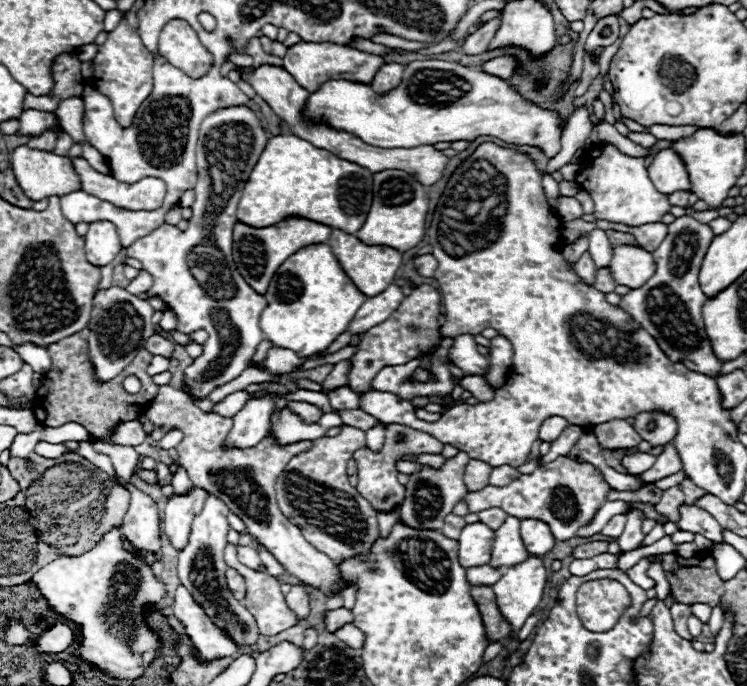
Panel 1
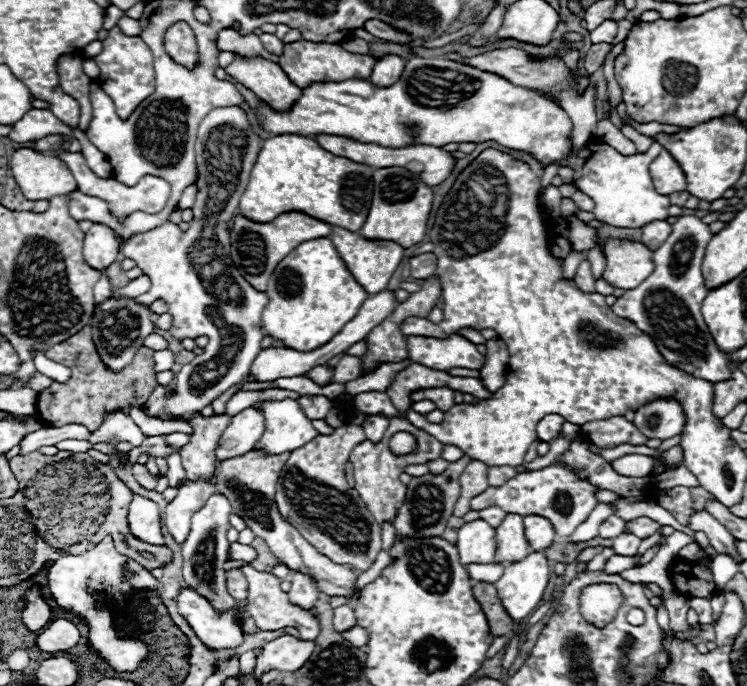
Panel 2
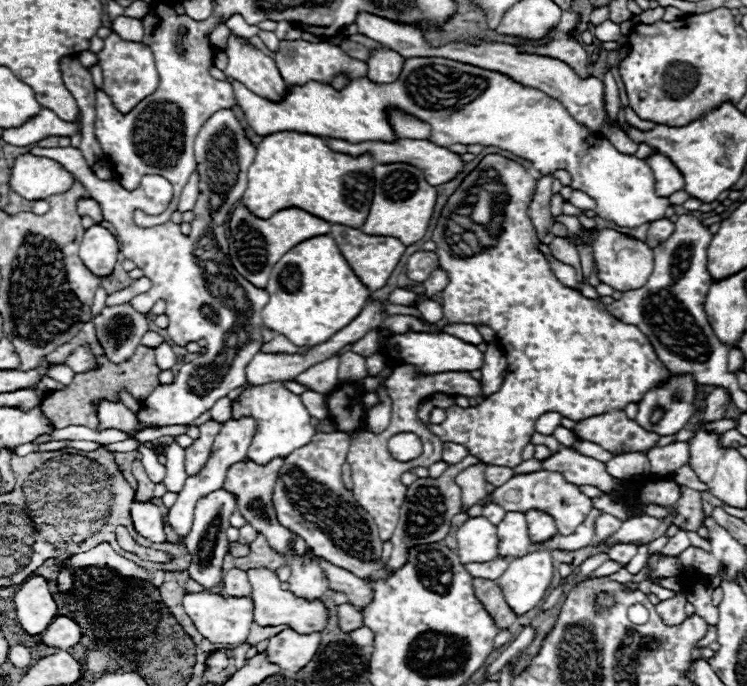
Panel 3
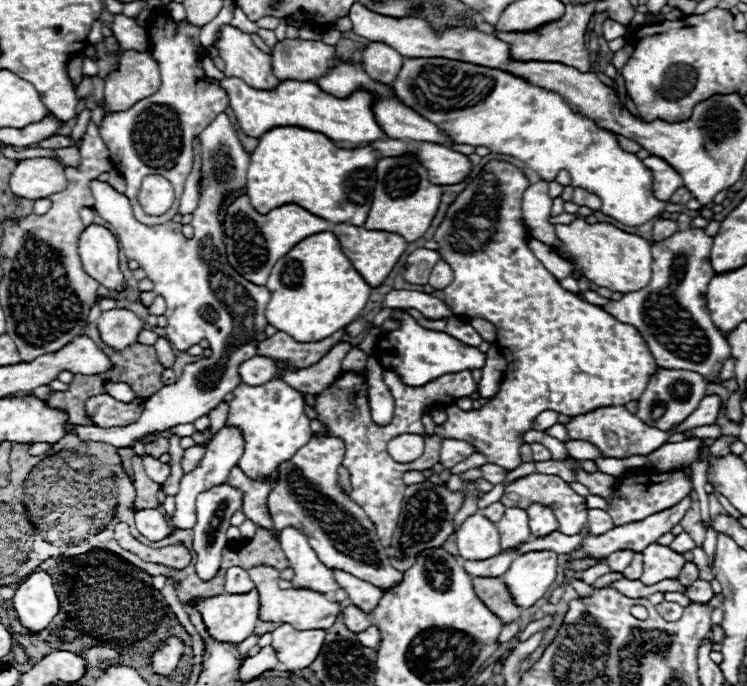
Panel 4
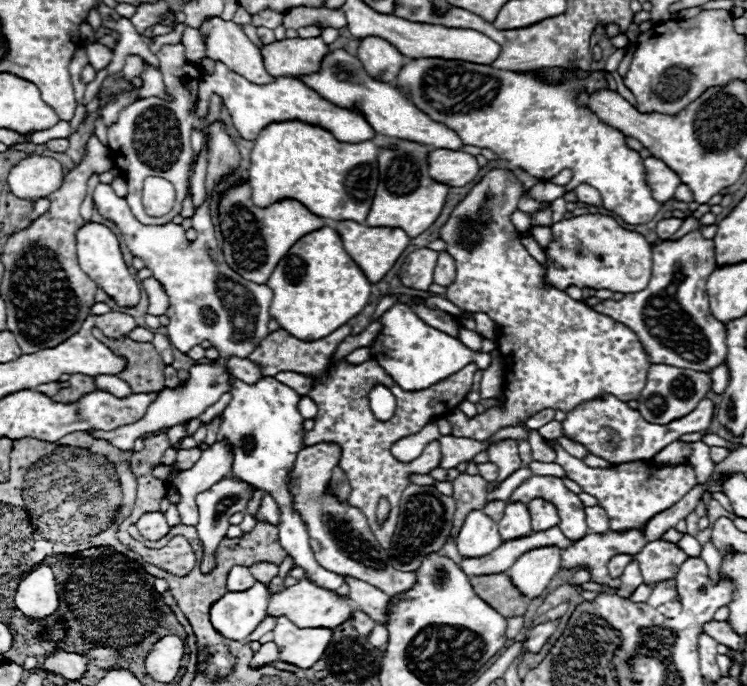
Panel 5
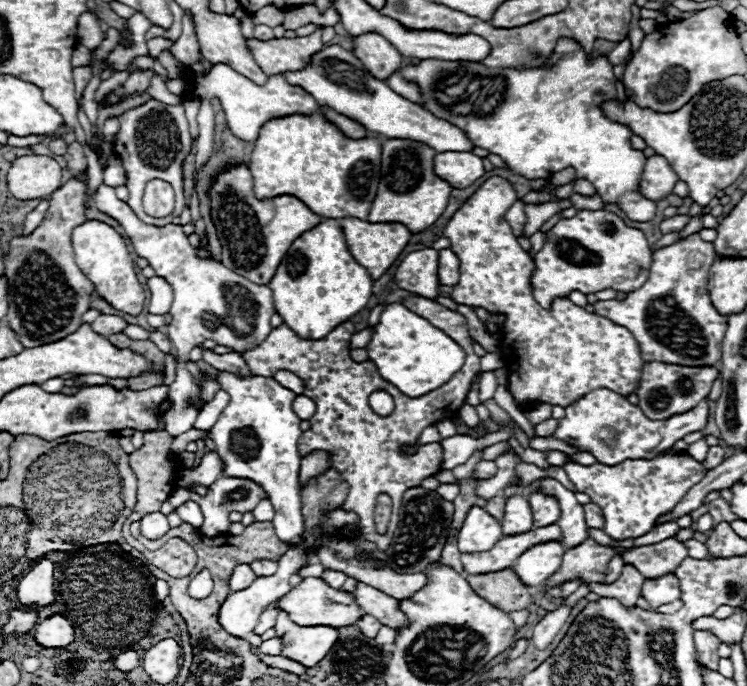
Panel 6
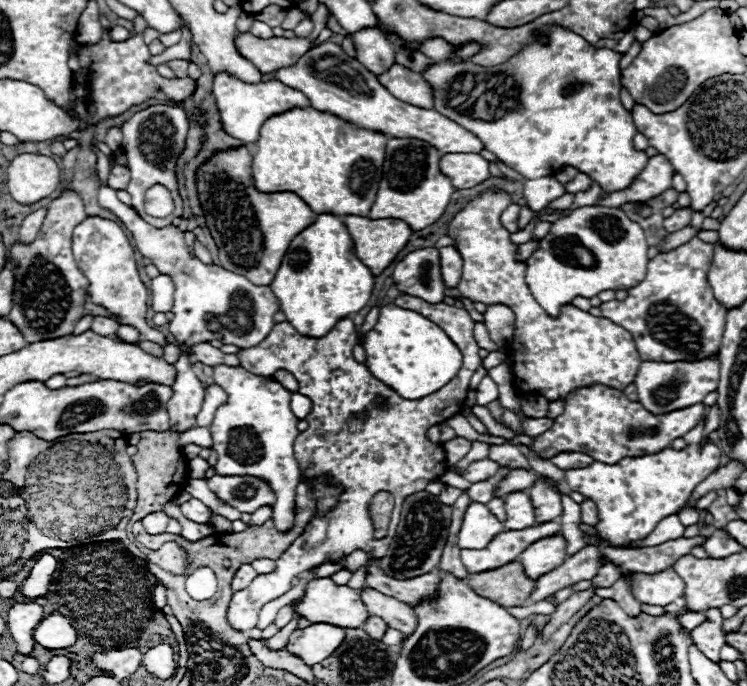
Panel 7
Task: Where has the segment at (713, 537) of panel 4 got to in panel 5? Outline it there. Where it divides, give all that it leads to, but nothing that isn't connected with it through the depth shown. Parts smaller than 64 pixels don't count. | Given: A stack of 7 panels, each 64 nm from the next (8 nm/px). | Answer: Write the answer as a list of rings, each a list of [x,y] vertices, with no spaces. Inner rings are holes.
[[[708,542],[703,546],[701,559],[704,560],[708,566],[709,576],[712,583],[714,585],[717,584],[719,580],[719,568],[722,562],[722,556],[711,542]]]

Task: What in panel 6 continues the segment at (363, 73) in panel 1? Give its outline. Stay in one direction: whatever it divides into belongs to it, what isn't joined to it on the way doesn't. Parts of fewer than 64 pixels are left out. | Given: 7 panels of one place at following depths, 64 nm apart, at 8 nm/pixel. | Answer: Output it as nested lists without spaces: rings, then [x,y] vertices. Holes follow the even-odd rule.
[[[322,27],[306,38],[274,38],[274,40],[248,40],[250,50],[254,50],[256,62],[266,70],[266,74],[296,72],[306,66],[306,62],[324,48]]]

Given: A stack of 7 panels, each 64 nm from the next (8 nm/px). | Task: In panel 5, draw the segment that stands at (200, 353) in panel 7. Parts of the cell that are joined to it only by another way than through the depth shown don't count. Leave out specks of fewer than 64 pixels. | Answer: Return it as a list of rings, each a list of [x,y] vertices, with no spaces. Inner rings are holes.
[[[230,358],[228,360],[228,370],[232,372],[234,378],[246,382],[246,384],[256,384],[260,378],[264,378],[262,368],[252,362],[252,360],[242,360],[242,358]]]

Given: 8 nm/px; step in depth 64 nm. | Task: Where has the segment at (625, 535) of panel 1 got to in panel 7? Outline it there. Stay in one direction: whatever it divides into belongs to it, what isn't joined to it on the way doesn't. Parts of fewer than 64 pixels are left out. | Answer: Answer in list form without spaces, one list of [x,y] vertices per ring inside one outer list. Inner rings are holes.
[[[608,562],[608,564],[598,572],[598,578],[592,580],[592,584],[594,584],[594,586],[600,586],[600,588],[606,588],[606,586],[612,586],[620,576],[622,576],[622,570],[620,570],[616,564]]]

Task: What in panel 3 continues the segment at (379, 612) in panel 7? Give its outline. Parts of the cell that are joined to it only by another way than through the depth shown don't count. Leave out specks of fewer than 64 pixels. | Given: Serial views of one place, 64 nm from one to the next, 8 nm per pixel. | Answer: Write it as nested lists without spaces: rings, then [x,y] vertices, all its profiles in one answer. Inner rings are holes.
[[[316,558],[316,560],[318,560],[318,564],[320,564],[320,568],[326,572],[330,590],[346,594],[348,600],[350,600],[350,604],[354,604],[354,606],[358,606],[358,608],[362,608],[362,606],[366,606],[366,604],[370,602],[370,598],[372,598],[372,588],[370,588],[370,584],[366,584],[362,578],[354,576],[352,572],[330,564],[330,562],[324,560],[324,558]]]

